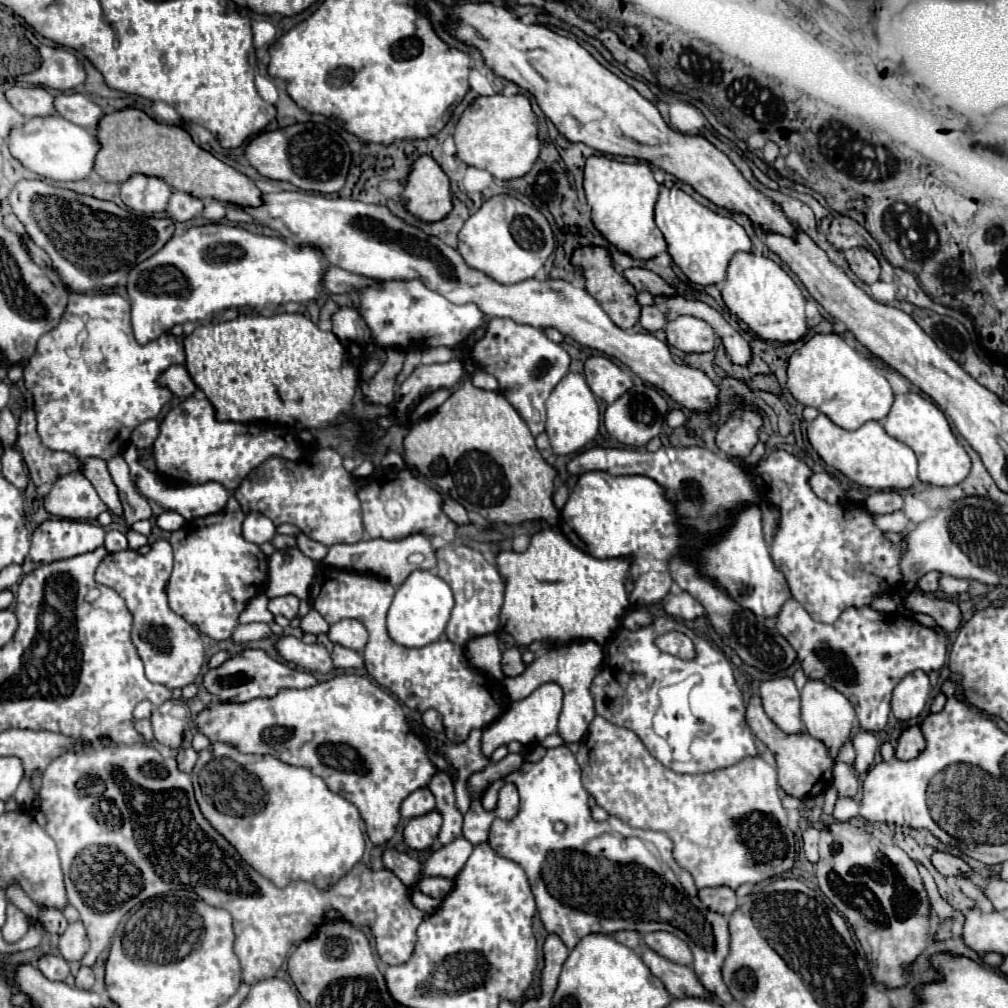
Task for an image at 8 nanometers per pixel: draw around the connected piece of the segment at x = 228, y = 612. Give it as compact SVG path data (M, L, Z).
M230 497L222 511L186 521L182 529L170 535L170 545L174 547L174 573L170 575L170 581L166 587L170 609L176 615L188 619L188 623L196 625L202 633L218 641L228 639L232 635L238 623L238 617L248 605L248 601L264 593L268 585L268 557L260 551L258 545L248 543L242 537L242 531L240 531L242 523L244 523L244 513L238 501Z

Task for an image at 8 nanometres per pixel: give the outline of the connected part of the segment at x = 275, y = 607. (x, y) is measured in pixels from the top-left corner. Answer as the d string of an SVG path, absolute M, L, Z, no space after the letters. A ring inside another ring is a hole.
M284 595L284 597L270 599L268 609L270 609L274 615L286 615L288 619L292 619L292 617L298 613L299 604L300 600L298 597L294 597L294 595Z

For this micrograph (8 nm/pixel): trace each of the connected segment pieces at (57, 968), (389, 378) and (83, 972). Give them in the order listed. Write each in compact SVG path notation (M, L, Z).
M46 955L38 961L38 969L44 973L46 979L50 981L64 981L70 975L68 963L60 955Z
M378 347L378 349L386 355L386 361L374 373L374 377L370 377L366 383L362 383L362 391L372 403L388 405L395 398L396 377L402 371L402 363L404 363L406 355L404 355L404 351L392 349L392 347L388 347L388 349Z
M80 967L78 975L76 975L76 987L88 991L88 989L92 989L92 985L94 985L94 973L92 973L92 969L90 967Z

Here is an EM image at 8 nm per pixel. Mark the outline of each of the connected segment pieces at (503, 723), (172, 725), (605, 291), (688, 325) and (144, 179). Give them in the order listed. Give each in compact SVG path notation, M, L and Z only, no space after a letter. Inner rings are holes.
M544 683L544 685L540 685L538 689L534 689L530 693L530 697L512 703L500 715L500 719L496 719L492 725L488 725L482 731L482 745L480 745L482 755L490 757L496 747L508 745L510 741L520 741L524 745L536 745L536 743L540 743L544 737L556 733L560 709L562 709L562 687L558 683Z
M170 699L160 707L154 707L150 717L154 739L166 747L178 749L190 719L190 709L184 699Z
M586 245L586 247L578 247L570 259L570 263L574 267L580 269L582 277L584 277L584 287L586 291L604 307L604 311L610 315L610 319L620 327L620 329L630 329L638 323L640 319L640 305L638 305L638 291L632 287L632 283L628 283L628 279L624 279L622 273L618 273L614 269L614 261L608 249L598 247L598 245Z
M680 315L666 327L668 345L680 349L682 353L706 353L716 345L716 333L704 319Z
M132 175L128 181L120 185L120 199L130 209L140 213L164 211L170 193L172 187L168 187L162 179L148 177L148 175Z

